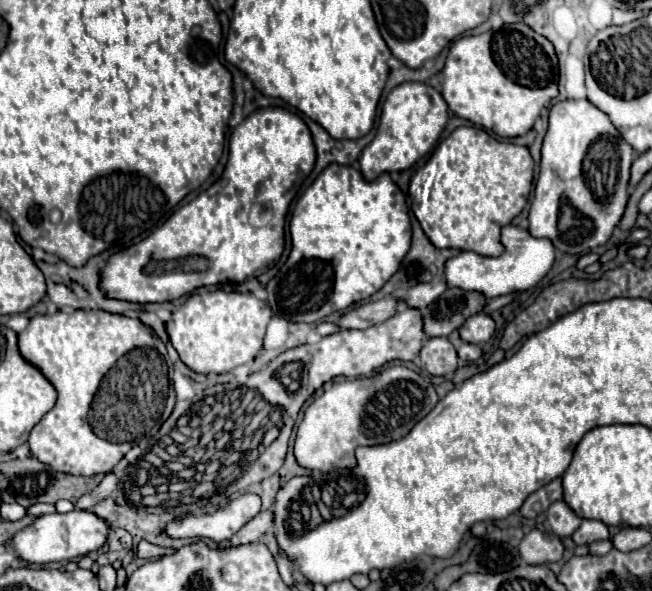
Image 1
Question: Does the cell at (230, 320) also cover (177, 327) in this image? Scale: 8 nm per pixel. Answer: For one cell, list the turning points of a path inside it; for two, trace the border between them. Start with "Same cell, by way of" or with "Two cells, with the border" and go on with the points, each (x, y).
Same cell, by way of (231, 321), (221, 337), (209, 337)

